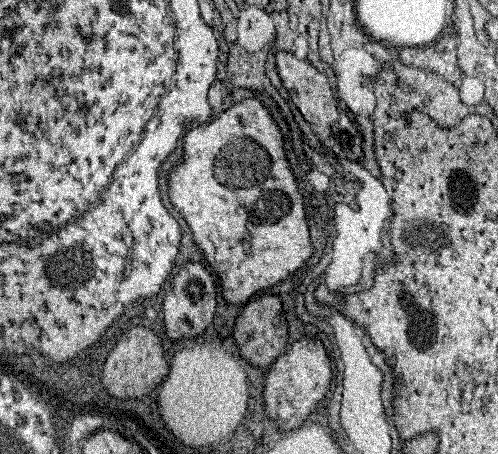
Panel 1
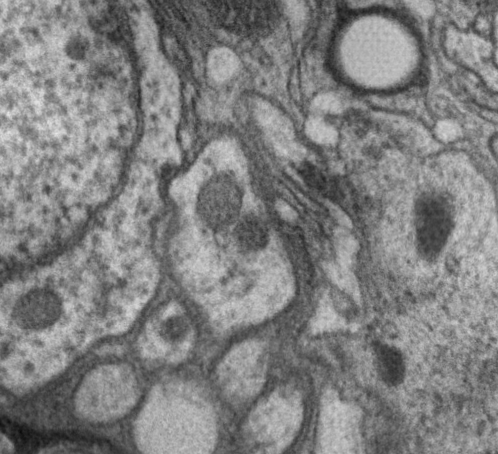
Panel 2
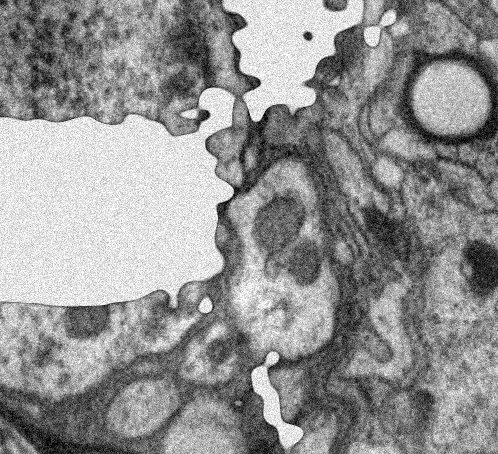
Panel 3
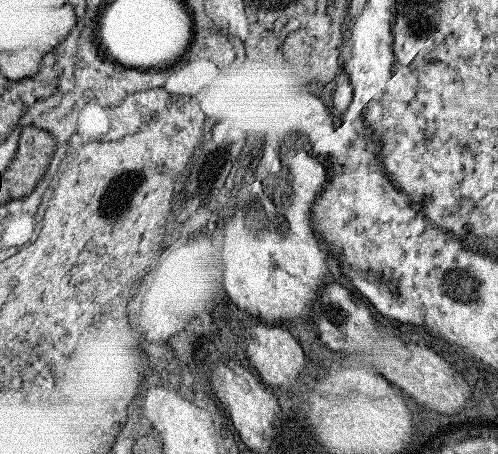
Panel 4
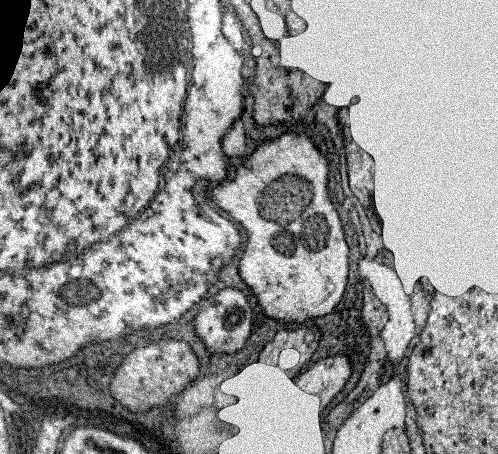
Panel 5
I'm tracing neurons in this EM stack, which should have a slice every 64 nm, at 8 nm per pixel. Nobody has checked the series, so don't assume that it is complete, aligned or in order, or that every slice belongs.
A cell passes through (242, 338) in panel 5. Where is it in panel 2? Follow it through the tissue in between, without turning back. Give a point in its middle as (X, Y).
(166, 338)

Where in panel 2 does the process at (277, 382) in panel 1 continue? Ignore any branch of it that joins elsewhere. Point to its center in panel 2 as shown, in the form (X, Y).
(277, 422)

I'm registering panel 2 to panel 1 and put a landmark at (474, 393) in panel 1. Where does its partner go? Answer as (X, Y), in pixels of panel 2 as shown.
(448, 414)

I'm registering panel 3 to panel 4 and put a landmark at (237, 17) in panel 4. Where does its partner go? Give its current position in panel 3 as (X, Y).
(369, 82)

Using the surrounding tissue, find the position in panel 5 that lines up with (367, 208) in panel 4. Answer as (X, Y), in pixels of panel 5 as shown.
(171, 223)

